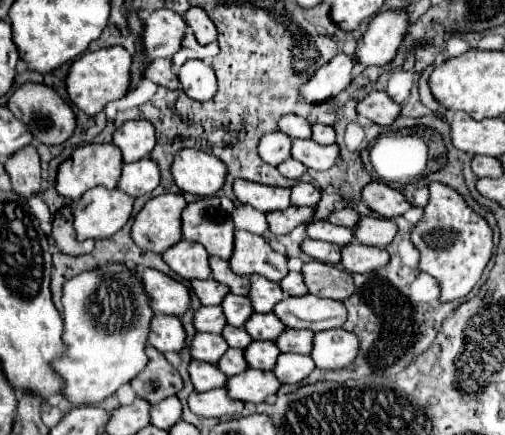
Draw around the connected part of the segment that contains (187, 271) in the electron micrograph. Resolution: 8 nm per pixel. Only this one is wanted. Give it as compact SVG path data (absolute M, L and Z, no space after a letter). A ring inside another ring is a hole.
M181 240L175 246L167 248L161 256L163 256L165 264L185 280L193 280L193 278L205 280L211 276L211 268L207 262L209 254L197 242Z

